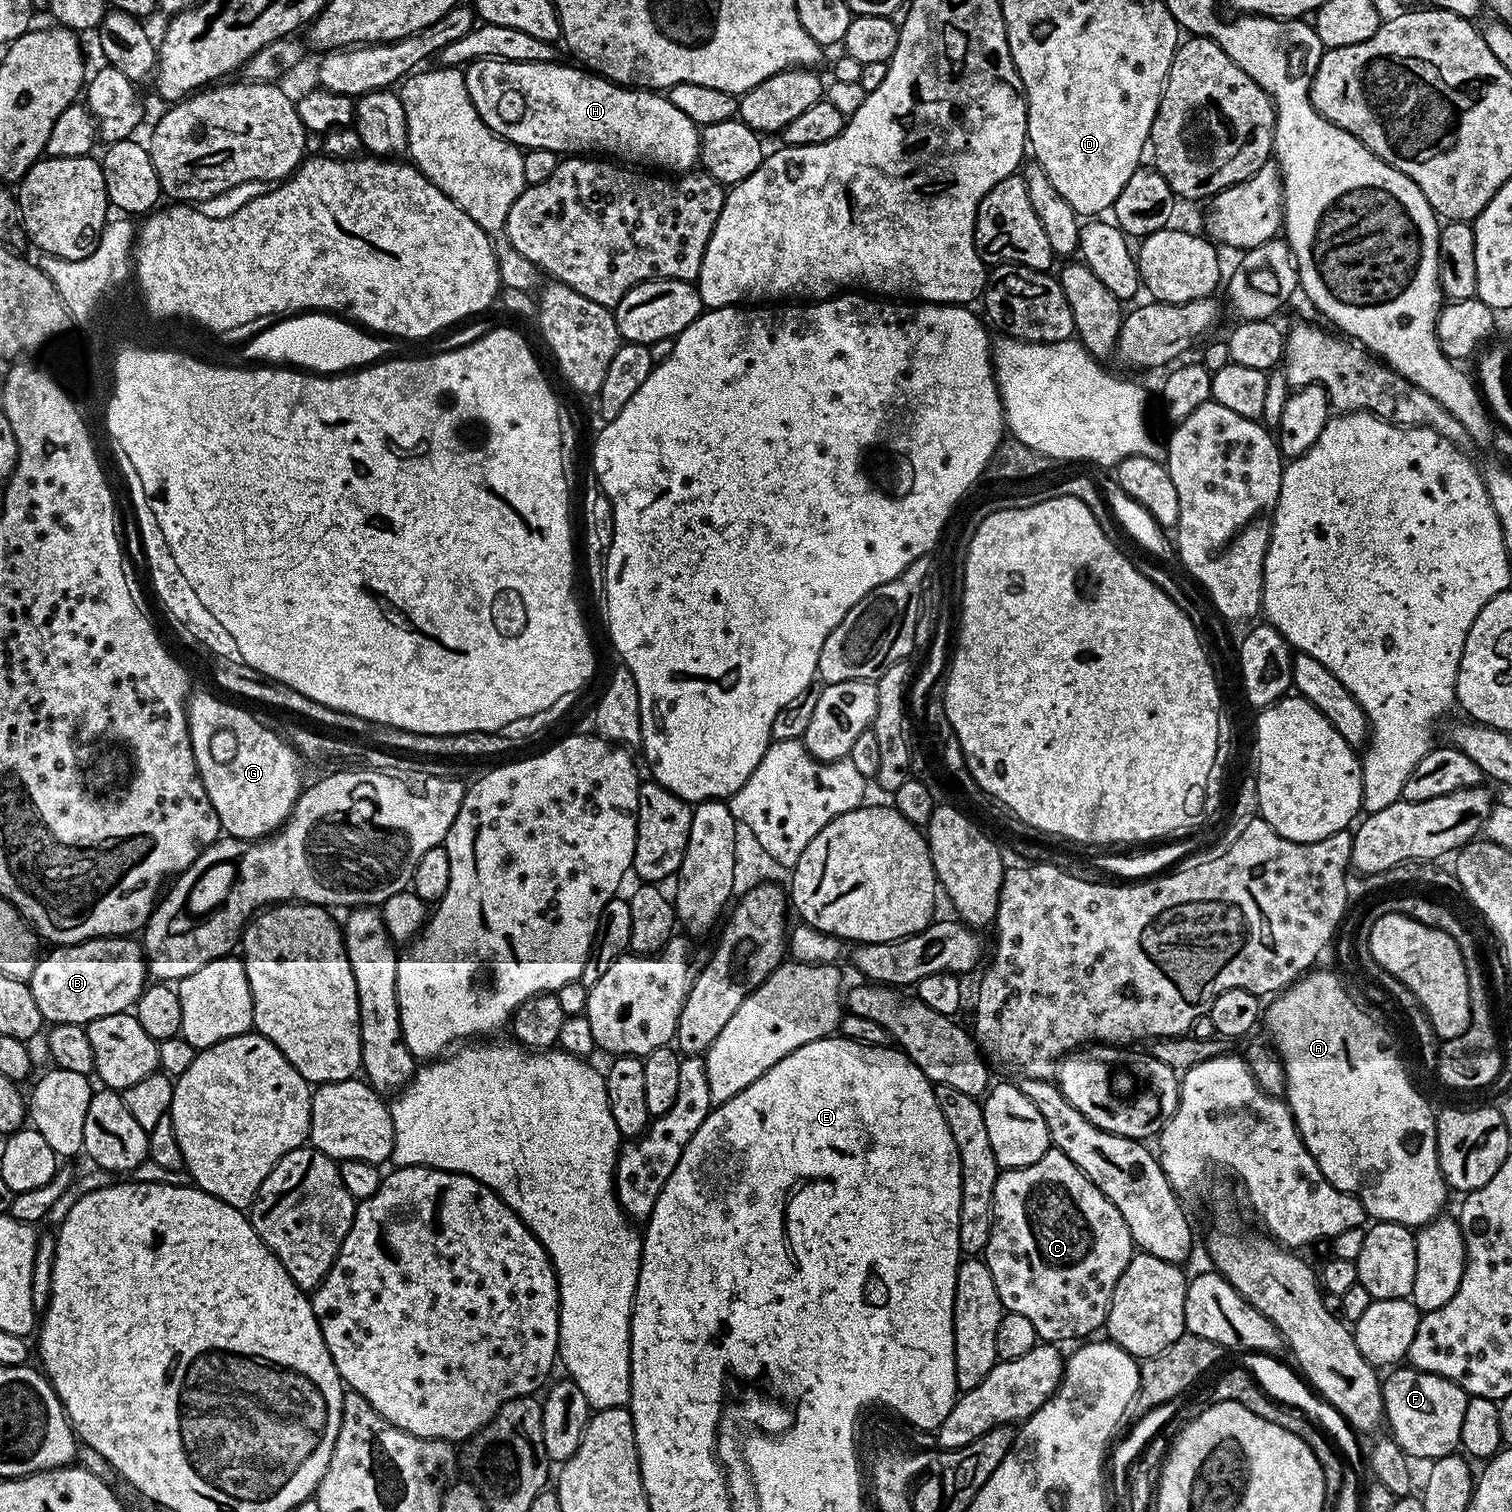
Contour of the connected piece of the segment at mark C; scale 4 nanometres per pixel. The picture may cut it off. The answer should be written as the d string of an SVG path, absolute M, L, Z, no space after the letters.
M1049 1147L1048 1152L1042 1154L1042 1158L1038 1158L1038 1162L1034 1162L1030 1166L1001 1171L1000 1176L996 1179L992 1229L990 1230L988 1244L984 1247L982 1253L982 1259L984 1265L990 1270L990 1278L994 1278L994 1286L998 1290L1001 1309L1004 1312L1022 1314L1022 1318L1027 1318L1034 1325L1037 1337L1041 1341L1061 1342L1060 1340L1076 1340L1075 1342L1080 1342L1096 1334L1091 1334L1091 1332L1098 1330L1100 1332L1105 1327L1105 1320L1108 1308L1111 1306L1114 1288L1118 1285L1118 1280L1121 1278L1123 1271L1126 1270L1127 1264L1131 1262L1133 1255L1134 1245L1130 1238L1130 1230L1126 1230L1126 1222L1122 1222L1122 1214L1118 1214L1116 1207L1103 1196L1101 1190L1098 1190L1094 1182L1066 1154L1060 1152L1056 1147Z

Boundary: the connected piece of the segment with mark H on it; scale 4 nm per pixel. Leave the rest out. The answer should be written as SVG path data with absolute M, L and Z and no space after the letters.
M473 60L463 73L466 90L482 122L521 149L603 154L624 162L641 160L665 168L660 170L668 174L688 174L697 167L700 128L669 102L667 95L625 88L583 67L575 67L560 62L509 64L502 60Z

